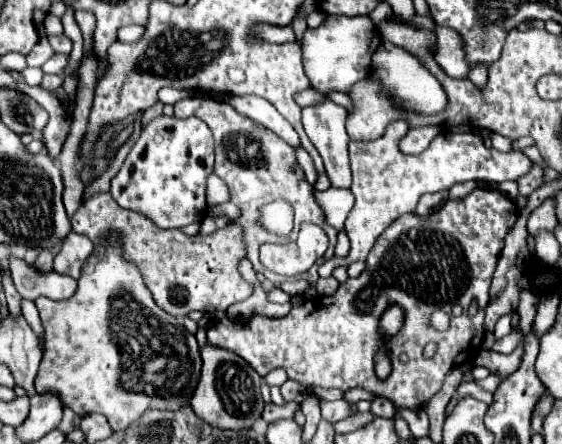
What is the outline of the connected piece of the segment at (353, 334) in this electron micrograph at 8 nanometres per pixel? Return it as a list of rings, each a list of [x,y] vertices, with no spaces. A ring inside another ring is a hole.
[[[475,188],[471,194],[467,194],[461,200],[447,200],[439,210],[427,214],[427,216],[417,216],[417,214],[401,214],[375,242],[373,250],[369,252],[365,264],[367,268],[363,274],[355,280],[347,280],[345,284],[339,286],[337,296],[315,296],[311,300],[305,300],[303,306],[293,308],[287,316],[283,318],[265,318],[265,316],[255,316],[249,322],[235,322],[229,318],[219,320],[207,330],[209,344],[225,348],[247,360],[261,376],[269,374],[275,368],[285,368],[287,376],[301,386],[309,388],[337,388],[337,390],[349,390],[349,388],[363,388],[373,394],[381,394],[389,398],[395,406],[395,410],[411,410],[423,406],[439,388],[449,372],[449,368],[455,368],[457,364],[473,362],[473,358],[479,352],[479,346],[483,342],[483,308],[489,302],[489,286],[491,278],[499,260],[499,254],[503,250],[503,240],[505,234],[511,230],[515,222],[515,202],[507,198],[503,192],[493,190],[493,188]],[[471,300],[477,300],[479,312],[469,318],[467,316],[467,306]],[[459,302],[463,306],[461,316],[451,316],[451,326],[445,332],[431,330],[427,326],[429,314],[435,308],[443,308],[447,314],[451,314],[451,306]],[[389,306],[399,306],[405,312],[403,328],[393,336],[385,338],[379,332],[379,320],[383,312]],[[427,342],[437,344],[437,352],[431,360],[425,360],[421,356],[423,346]],[[381,350],[391,354],[393,360],[393,370],[387,380],[379,380],[375,376],[375,354]],[[405,352],[409,356],[409,362],[397,362],[399,354]],[[431,362],[447,362],[447,368],[431,368]]]

